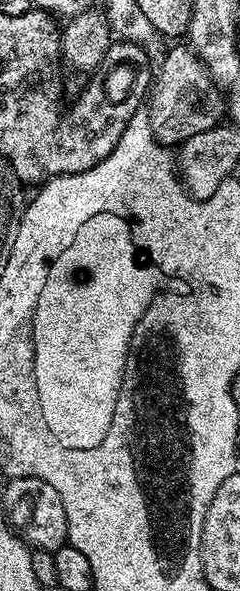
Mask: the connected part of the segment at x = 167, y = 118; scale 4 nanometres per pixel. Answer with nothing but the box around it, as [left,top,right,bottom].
[145,44,221,147]

